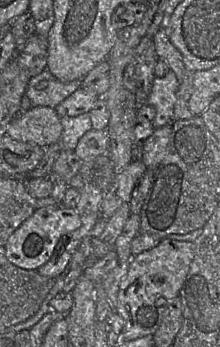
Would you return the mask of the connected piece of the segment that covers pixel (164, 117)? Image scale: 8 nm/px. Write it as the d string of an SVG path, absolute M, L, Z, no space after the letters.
M171 70L162 78L154 78L152 89L146 102L146 105L154 107L156 111L152 122L154 129L172 125L175 121L174 105L178 88L177 77Z

